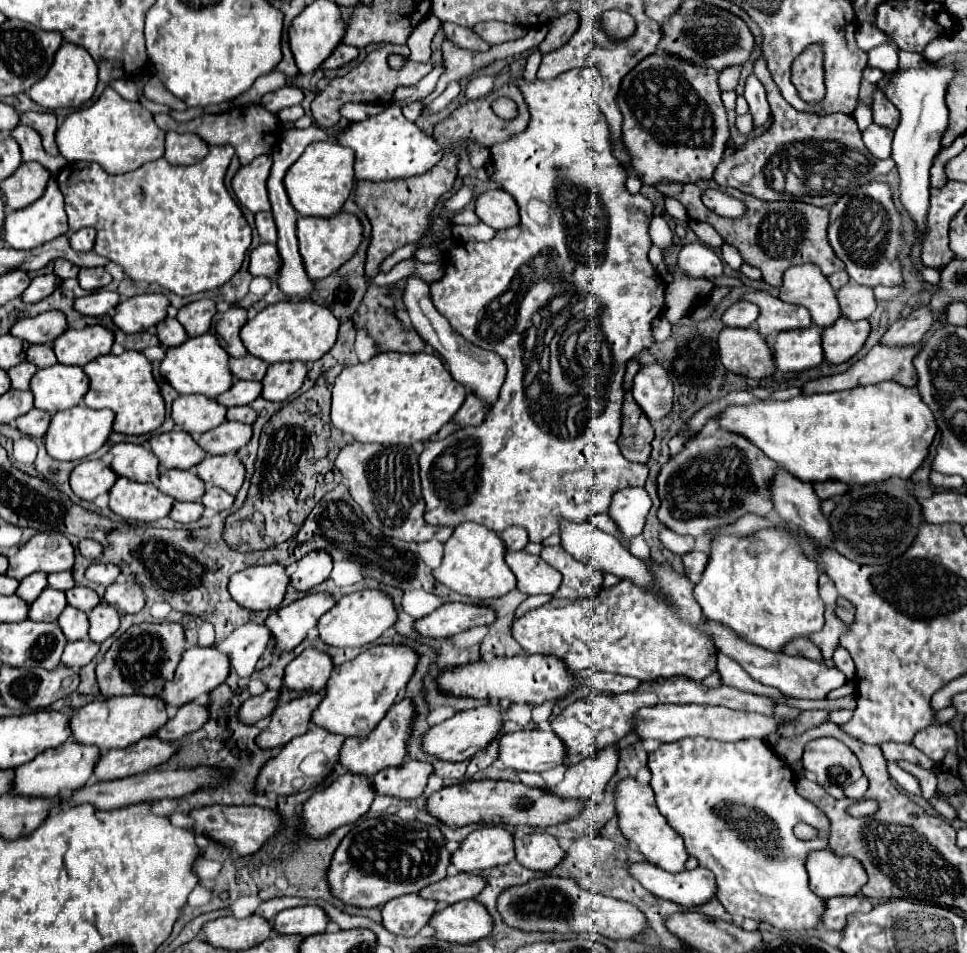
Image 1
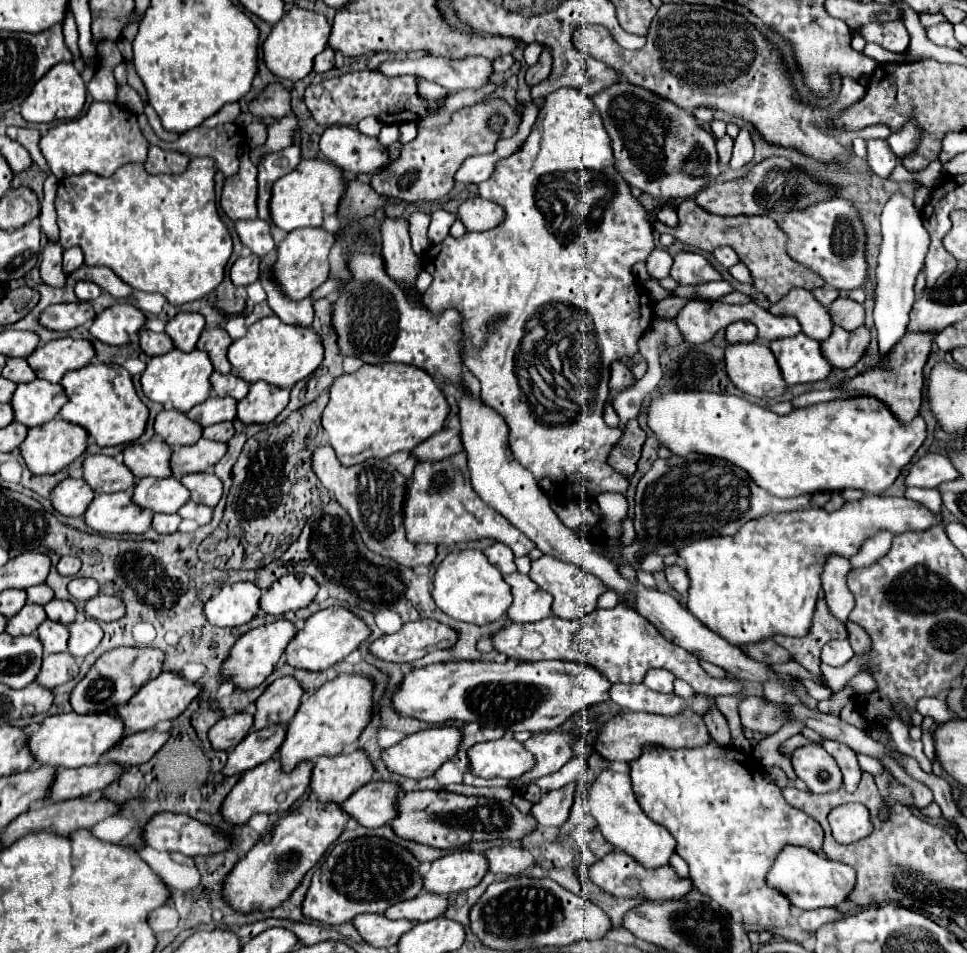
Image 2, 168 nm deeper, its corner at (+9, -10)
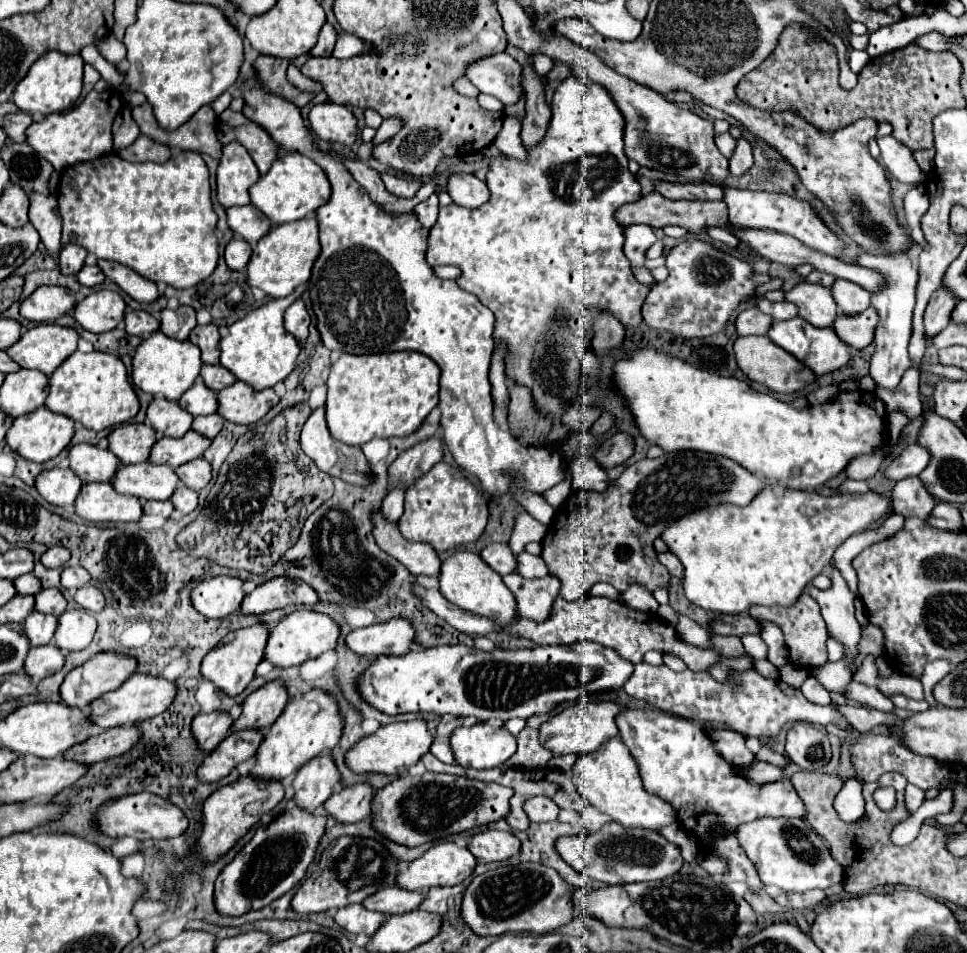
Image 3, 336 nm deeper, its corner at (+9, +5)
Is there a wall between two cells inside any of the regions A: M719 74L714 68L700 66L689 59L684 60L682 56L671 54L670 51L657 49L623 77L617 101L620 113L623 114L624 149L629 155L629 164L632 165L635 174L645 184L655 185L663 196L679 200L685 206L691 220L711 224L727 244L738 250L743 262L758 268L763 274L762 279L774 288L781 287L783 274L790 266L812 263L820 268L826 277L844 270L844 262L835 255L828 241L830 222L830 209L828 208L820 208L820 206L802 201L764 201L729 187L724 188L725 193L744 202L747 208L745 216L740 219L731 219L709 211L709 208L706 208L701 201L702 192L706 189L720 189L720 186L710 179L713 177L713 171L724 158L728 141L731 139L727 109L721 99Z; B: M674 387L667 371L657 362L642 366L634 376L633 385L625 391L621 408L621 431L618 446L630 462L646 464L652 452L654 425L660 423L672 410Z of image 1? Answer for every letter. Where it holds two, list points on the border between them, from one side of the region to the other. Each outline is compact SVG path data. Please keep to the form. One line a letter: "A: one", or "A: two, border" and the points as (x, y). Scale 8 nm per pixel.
A: two, border (709, 179), (701, 178), (691, 182), (667, 180), (660, 181), (655, 185)
B: two, border (631, 388), (632, 398), (654, 424)

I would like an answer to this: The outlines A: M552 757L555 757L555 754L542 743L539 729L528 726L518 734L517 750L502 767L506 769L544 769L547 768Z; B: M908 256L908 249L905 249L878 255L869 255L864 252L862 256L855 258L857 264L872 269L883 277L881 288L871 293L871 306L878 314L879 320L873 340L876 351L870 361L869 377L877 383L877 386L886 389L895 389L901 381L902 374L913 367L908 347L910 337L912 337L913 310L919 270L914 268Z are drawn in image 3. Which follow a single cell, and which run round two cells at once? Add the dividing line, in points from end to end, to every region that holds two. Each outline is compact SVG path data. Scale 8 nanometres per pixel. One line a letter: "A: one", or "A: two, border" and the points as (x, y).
A: one
B: one

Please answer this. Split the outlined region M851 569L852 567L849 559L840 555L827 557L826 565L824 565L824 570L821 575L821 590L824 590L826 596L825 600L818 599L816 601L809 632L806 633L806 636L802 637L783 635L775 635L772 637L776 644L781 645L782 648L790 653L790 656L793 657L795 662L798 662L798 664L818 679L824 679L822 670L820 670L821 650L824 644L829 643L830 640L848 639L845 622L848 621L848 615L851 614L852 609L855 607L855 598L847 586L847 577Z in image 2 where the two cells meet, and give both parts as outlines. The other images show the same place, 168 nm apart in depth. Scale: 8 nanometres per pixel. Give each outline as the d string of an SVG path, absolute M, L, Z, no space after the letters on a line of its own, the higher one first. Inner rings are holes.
M834 555L827 557L821 575L821 590L824 590L826 595L828 610L842 624L848 621L848 615L855 607L855 598L847 586L847 577L851 569L849 559Z
M818 599L806 636L775 635L772 638L790 653L795 662L818 679L824 679L820 670L822 647L830 640L848 639L848 632L845 624L839 623L839 620L830 614L826 601Z

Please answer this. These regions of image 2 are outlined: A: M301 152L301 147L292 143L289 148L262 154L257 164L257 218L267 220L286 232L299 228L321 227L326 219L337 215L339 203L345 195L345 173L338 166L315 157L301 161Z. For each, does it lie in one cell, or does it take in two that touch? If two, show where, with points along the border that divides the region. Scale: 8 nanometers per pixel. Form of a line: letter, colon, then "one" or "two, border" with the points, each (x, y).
A: two, border (300, 160), (290, 171), (282, 175), (271, 186), (268, 203), (269, 220)

